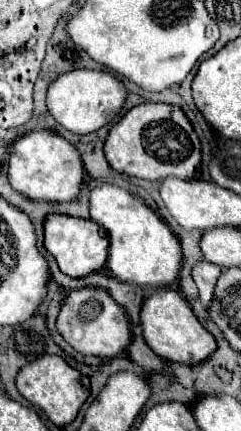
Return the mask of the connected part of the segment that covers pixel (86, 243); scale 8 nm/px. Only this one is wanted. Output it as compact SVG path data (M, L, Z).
M51 215L45 219L45 249L57 259L59 269L69 277L87 277L103 269L109 253L109 237L101 225L91 219Z

